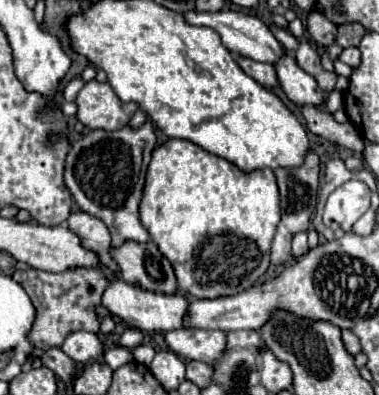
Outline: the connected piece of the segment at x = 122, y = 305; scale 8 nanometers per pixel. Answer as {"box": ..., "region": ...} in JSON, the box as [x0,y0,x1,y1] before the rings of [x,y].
{"box":[101,280,187,332],"region":[[[111,280],[101,298],[101,304],[113,316],[119,316],[127,326],[143,330],[143,332],[179,330],[183,314],[187,310],[187,300],[181,294],[157,294],[157,292],[141,290],[139,286],[129,286],[125,280]]]}

